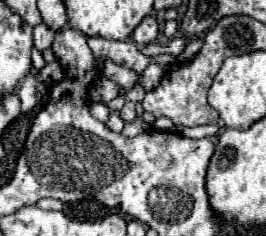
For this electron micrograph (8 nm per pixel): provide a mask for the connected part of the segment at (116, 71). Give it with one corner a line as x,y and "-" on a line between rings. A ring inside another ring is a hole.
107,57
103,59
101,65
103,65
101,75
109,77
113,83
117,83
119,89
121,89
121,93
127,93
129,89
135,87
135,83
137,83
137,79
139,79
139,73
137,73
137,71
127,69
127,67
123,67
123,65
117,65
115,61
111,61
111,59
107,59

